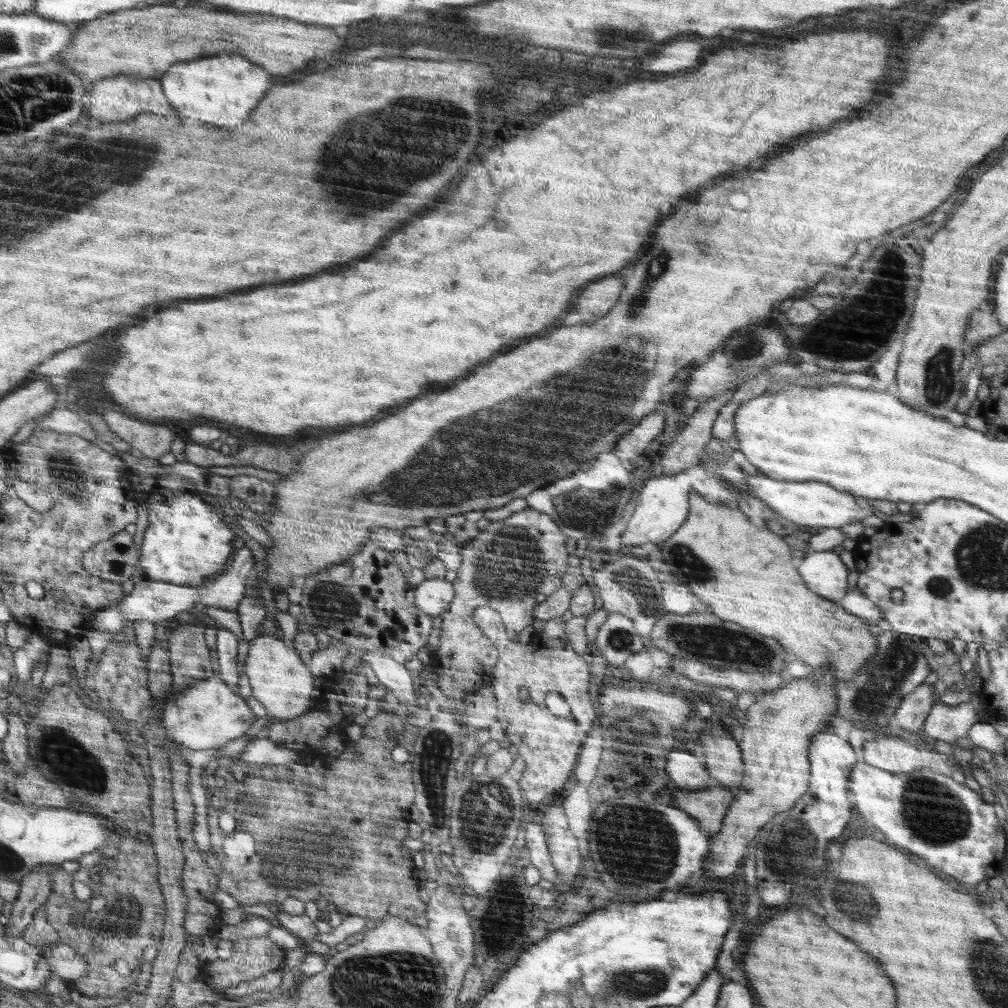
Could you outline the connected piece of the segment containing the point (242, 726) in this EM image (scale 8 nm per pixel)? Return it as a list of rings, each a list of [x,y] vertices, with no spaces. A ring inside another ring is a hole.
[[[218,676],[196,681],[179,693],[172,693],[171,686],[166,702],[161,708],[161,725],[165,730],[165,737],[175,744],[182,744],[186,750],[208,750],[224,747],[226,746],[226,740],[240,738],[242,734],[245,734],[255,720],[256,716],[250,705],[246,706],[242,697],[236,696],[224,682],[218,680]]]

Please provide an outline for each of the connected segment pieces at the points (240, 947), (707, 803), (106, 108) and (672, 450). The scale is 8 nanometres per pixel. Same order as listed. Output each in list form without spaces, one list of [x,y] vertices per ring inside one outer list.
[[[267,935],[239,938],[233,941],[232,956],[230,959],[216,959],[208,964],[208,971],[199,979],[215,989],[234,988],[238,984],[248,983],[250,980],[264,976],[284,965],[285,949],[272,942]]]
[[[726,786],[702,791],[680,790],[672,794],[672,806],[691,815],[706,833],[715,836],[723,829],[723,818],[730,809],[736,792]]]
[[[116,76],[106,78],[104,82],[98,82],[90,92],[90,116],[94,116],[100,122],[118,122],[118,120],[130,120],[136,114],[160,114],[160,116],[176,116],[178,112],[168,104],[158,80],[138,80],[132,76]]]
[[[732,387],[706,398],[706,402],[699,405],[692,415],[685,417],[680,434],[662,455],[660,465],[664,475],[681,473],[701,462],[720,409],[732,398],[736,389]]]

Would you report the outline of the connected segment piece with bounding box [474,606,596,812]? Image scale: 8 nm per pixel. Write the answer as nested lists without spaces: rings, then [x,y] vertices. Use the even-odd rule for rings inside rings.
[[[481,606],[474,612],[476,626],[491,639],[498,648],[498,664],[494,668],[493,688],[497,700],[497,720],[502,724],[505,736],[518,754],[524,759],[526,770],[517,782],[525,802],[532,804],[532,812],[541,806],[548,794],[558,792],[568,780],[580,756],[582,742],[596,722],[596,710],[590,700],[590,677],[588,664],[582,656],[574,652],[571,642],[565,635],[566,619],[558,616],[546,620],[544,629],[534,632],[531,641],[520,645],[518,640],[507,636],[499,614],[492,608]],[[520,690],[528,690],[528,698],[520,697]],[[548,692],[558,692],[568,704],[572,714],[558,717],[545,705]]]

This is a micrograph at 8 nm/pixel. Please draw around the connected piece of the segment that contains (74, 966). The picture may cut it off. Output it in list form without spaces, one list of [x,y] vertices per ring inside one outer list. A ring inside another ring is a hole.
[[[58,942],[44,947],[40,955],[47,960],[51,974],[65,980],[74,980],[86,974],[87,962],[67,944]]]

